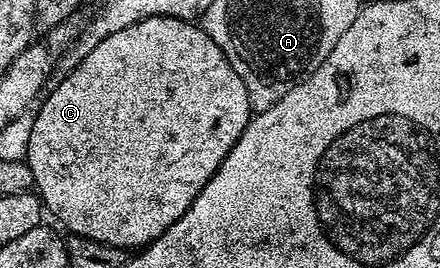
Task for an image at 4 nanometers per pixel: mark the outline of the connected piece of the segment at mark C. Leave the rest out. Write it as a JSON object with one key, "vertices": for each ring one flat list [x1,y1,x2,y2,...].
{"vertices":[[172,16,145,18,133,26,125,26,125,30,117,30,117,34,109,34,109,38,93,46,93,50,85,54,83,61,66,74,68,76,55,89,52,87,42,97,43,105,39,109,36,107,33,112,26,162,30,170,33,170,34,191,43,201,44,209,50,215,52,212,68,228,66,230,68,233,93,238,109,246,142,250,148,244,152,244,158,236,165,234,165,230,169,230,169,226,173,226,173,222,177,222,177,218,181,218,181,214,189,210,193,198,201,194,205,182,209,182,209,178,217,174,221,162,225,162,237,138,241,138,245,126,253,115,249,94,245,90,245,82,241,82,237,70,229,66,229,58,225,58,221,46,217,46,217,42,209,38,209,34,202,26,190,20,178,20]]}

